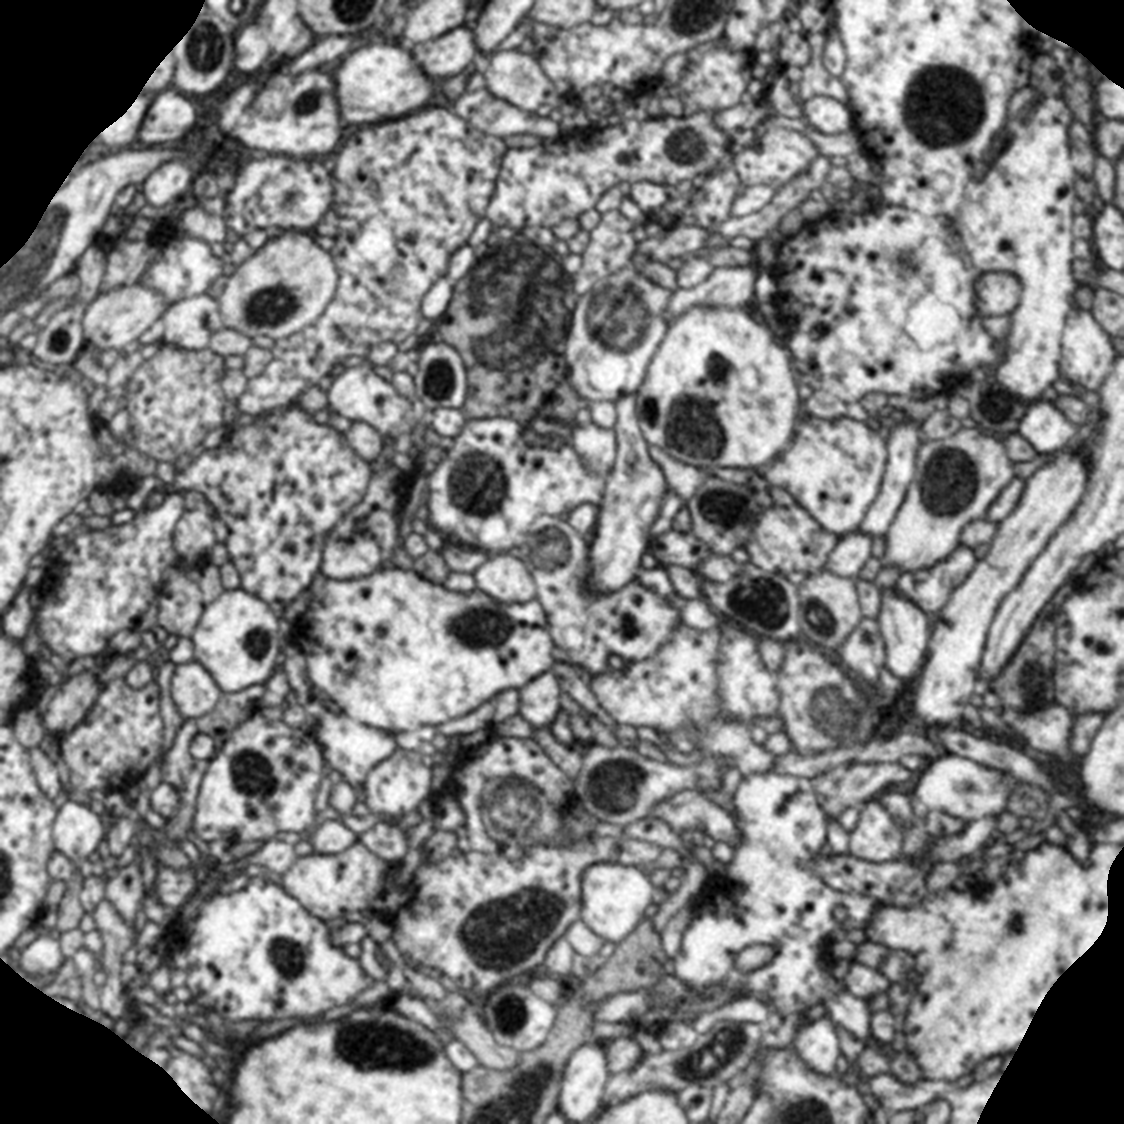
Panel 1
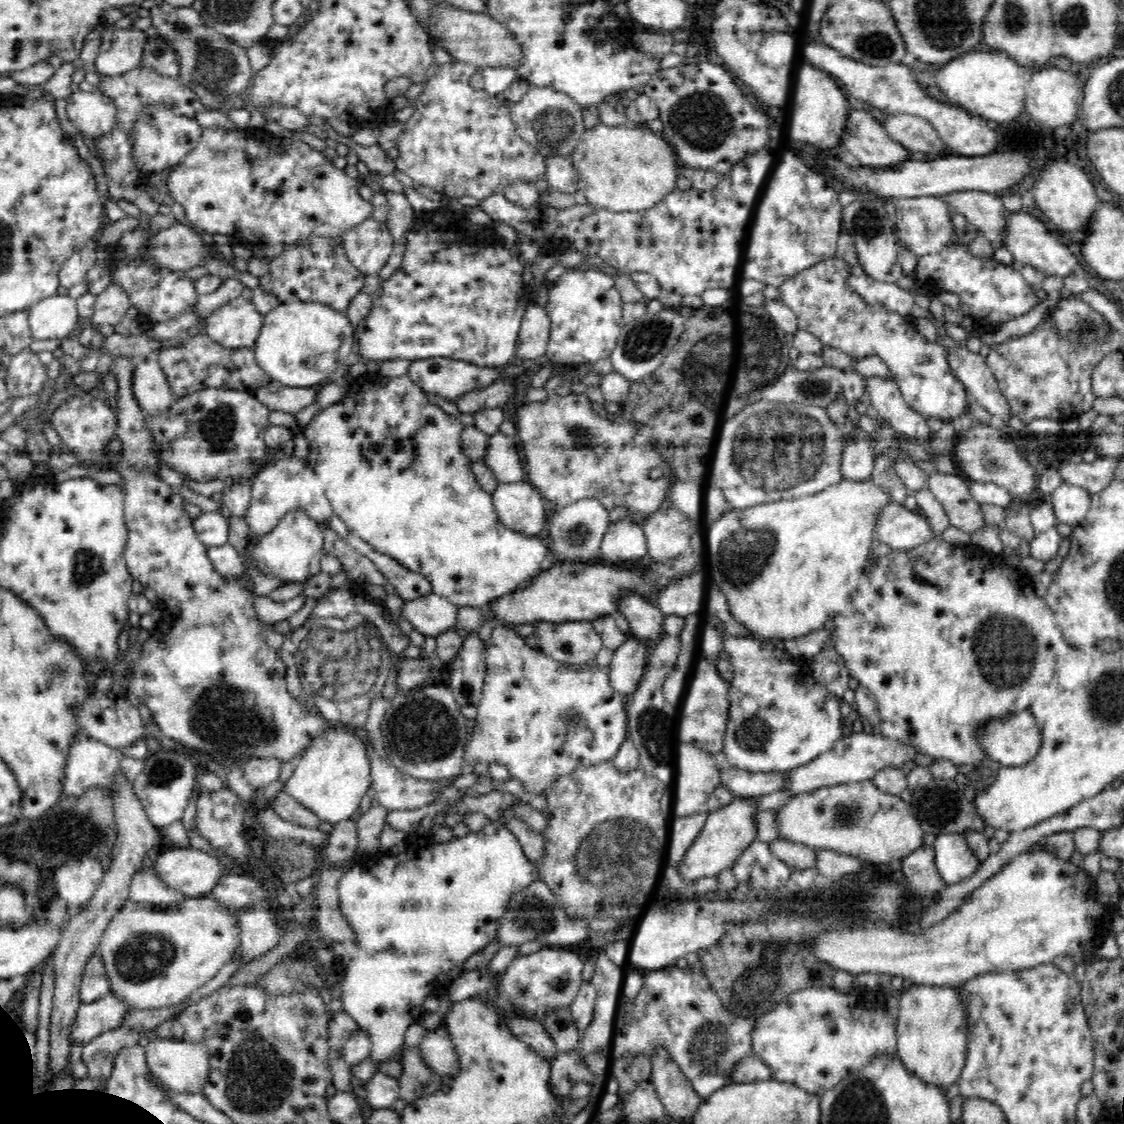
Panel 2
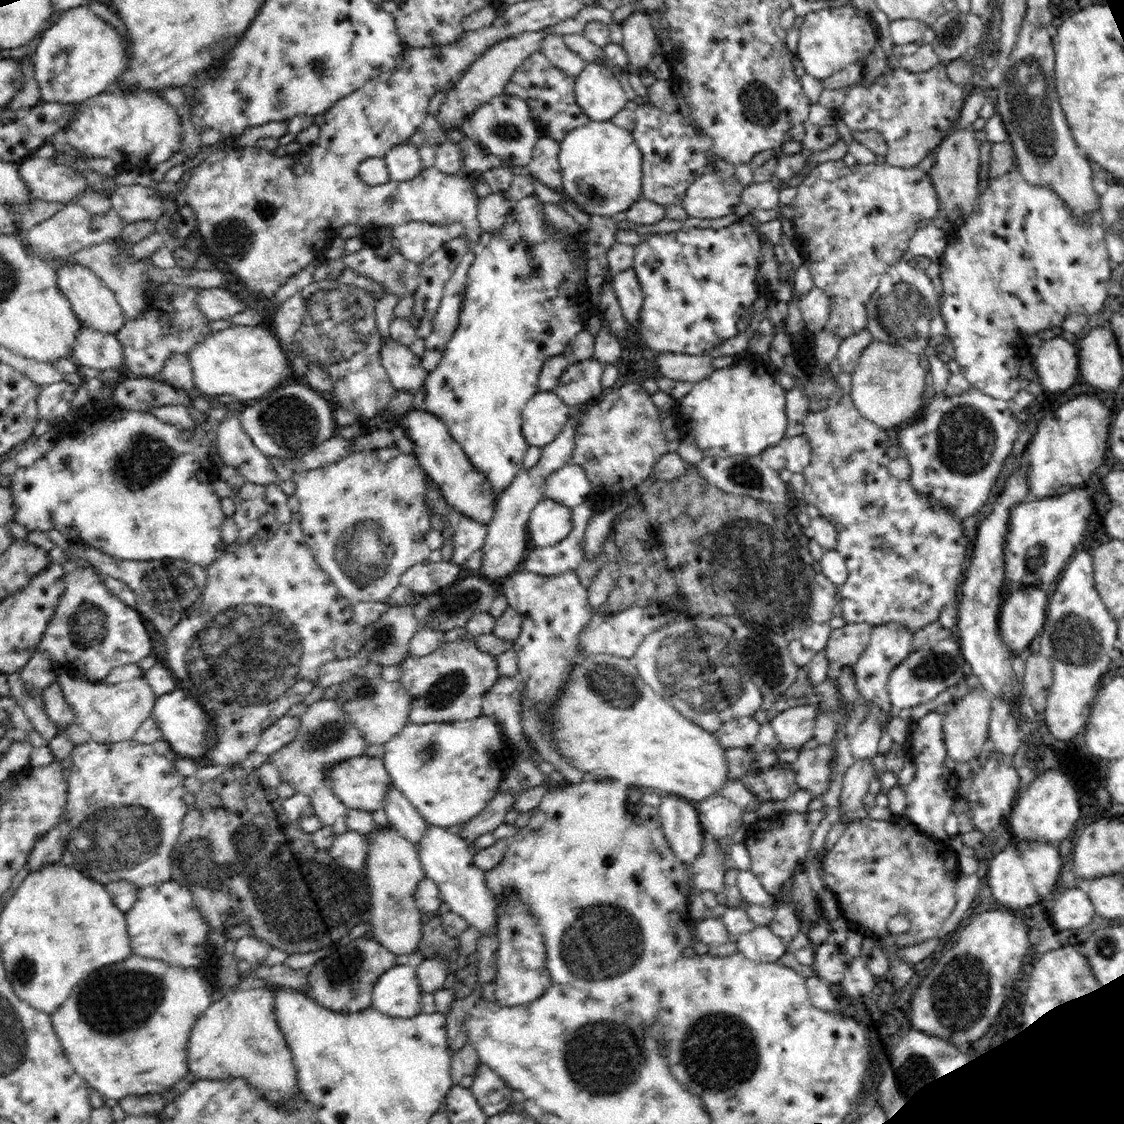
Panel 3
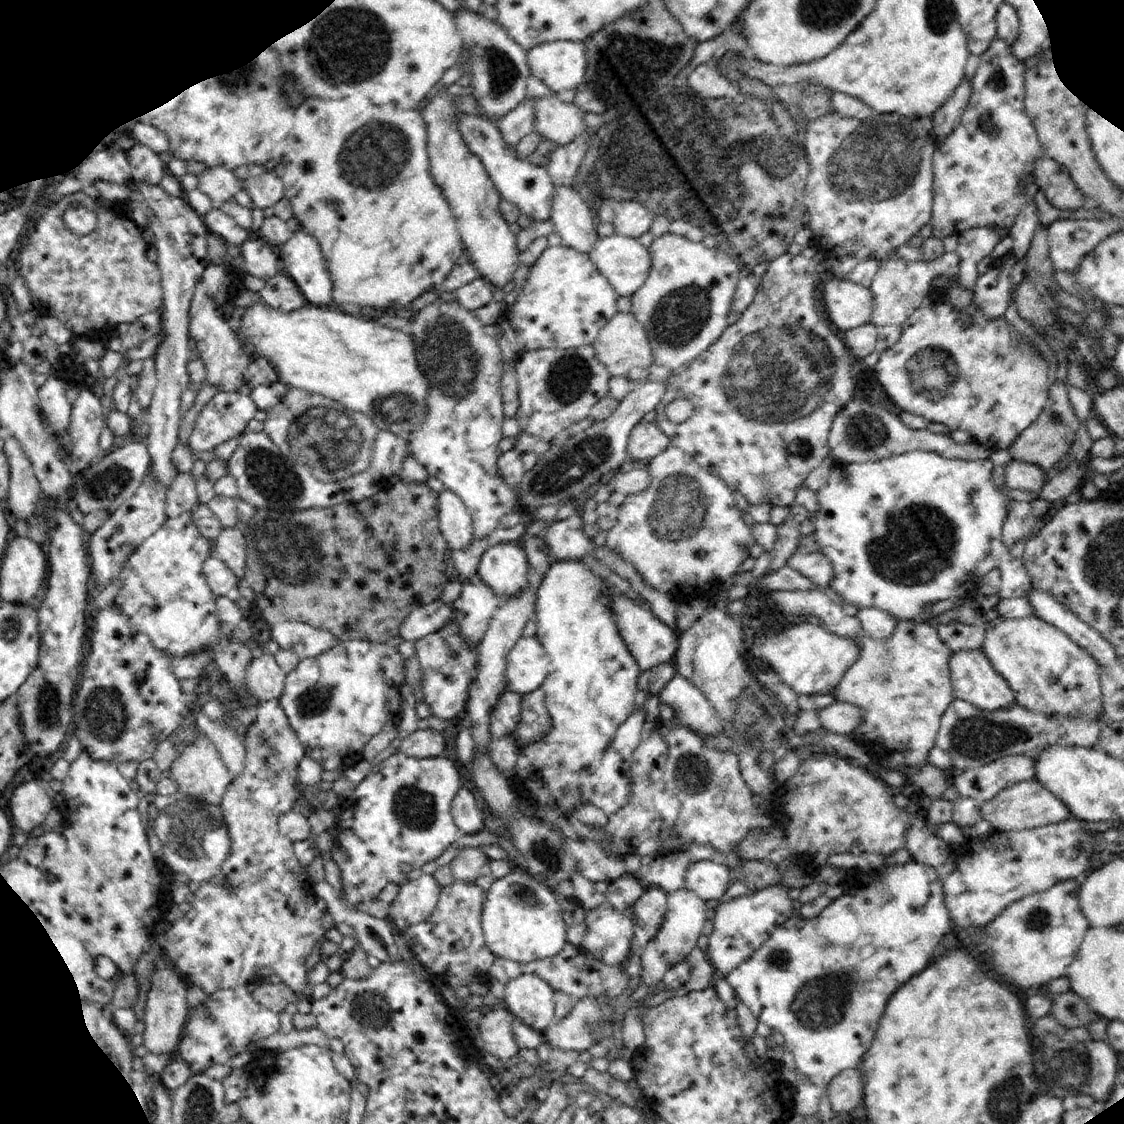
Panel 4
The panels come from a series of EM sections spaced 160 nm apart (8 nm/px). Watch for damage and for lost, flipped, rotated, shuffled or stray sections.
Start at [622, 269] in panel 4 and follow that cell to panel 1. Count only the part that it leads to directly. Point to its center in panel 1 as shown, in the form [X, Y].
[905, 626]

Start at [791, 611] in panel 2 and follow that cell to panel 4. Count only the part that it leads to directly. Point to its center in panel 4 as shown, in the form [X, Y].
[374, 371]

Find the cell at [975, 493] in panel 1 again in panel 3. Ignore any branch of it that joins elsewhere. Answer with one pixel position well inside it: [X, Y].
[394, 871]

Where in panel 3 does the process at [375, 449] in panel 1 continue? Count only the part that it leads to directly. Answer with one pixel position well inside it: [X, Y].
[693, 368]

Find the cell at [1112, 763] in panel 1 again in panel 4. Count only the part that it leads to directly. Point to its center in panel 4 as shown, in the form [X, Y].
[910, 52]

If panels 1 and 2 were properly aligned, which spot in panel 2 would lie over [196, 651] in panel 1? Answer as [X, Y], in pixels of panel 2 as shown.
[276, 321]

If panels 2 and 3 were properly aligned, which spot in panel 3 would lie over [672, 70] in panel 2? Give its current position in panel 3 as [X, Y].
[992, 399]

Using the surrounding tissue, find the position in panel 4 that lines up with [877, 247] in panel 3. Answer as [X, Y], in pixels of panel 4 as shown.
[236, 883]

